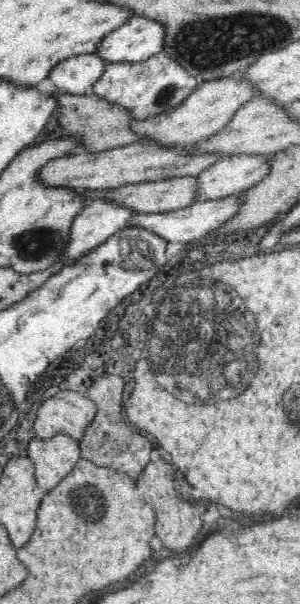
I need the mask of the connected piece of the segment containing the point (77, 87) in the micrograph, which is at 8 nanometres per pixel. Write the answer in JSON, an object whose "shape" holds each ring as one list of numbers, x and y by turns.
{"shape":[[96,54,71,56,53,65,48,76,60,91,86,95,92,92,106,65]]}

